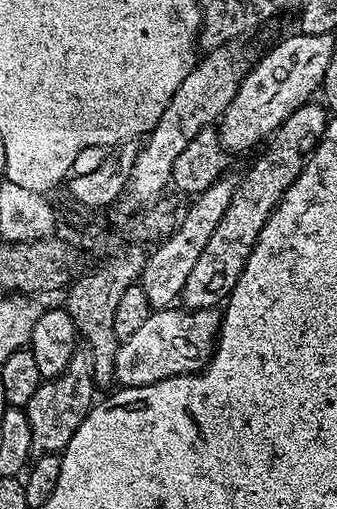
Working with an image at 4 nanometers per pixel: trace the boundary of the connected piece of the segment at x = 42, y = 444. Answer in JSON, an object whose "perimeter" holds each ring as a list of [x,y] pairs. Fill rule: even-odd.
{"perimeter":[[[88,352],[75,353],[64,374],[41,381],[38,392],[30,396],[26,407],[31,422],[33,455],[64,451],[74,432],[78,432],[78,424],[82,424],[82,420],[86,420],[86,416],[92,411],[96,393],[98,387],[92,376],[92,355]]]}

